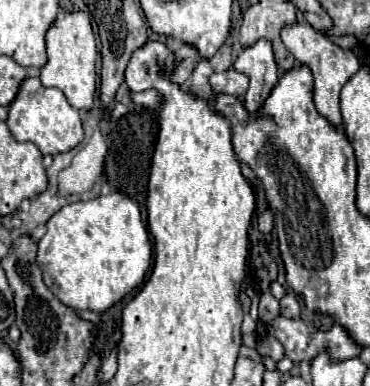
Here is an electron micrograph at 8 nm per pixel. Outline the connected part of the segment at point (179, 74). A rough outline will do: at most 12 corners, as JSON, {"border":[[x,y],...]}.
{"border":[[191,45],[175,49],[171,81],[183,85],[199,53]]}

